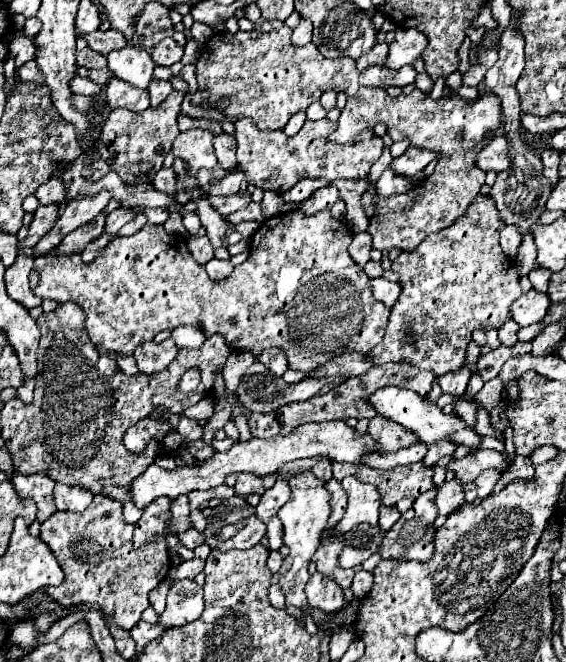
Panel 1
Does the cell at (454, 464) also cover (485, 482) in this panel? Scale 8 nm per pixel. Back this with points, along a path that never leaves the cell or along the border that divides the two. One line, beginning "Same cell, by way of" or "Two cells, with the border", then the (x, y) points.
Two cells, with the border (475, 482), (475, 479), (477, 479), (477, 477), (481, 473), (486, 472), (486, 470), (495, 468), (499, 469), (499, 471), (502, 472)

